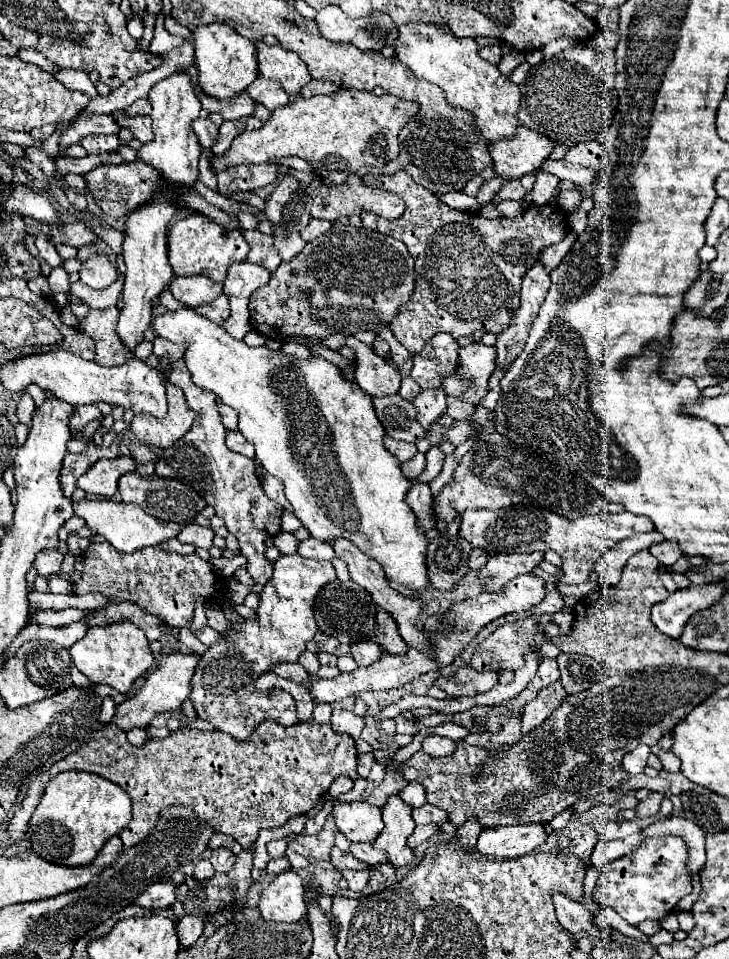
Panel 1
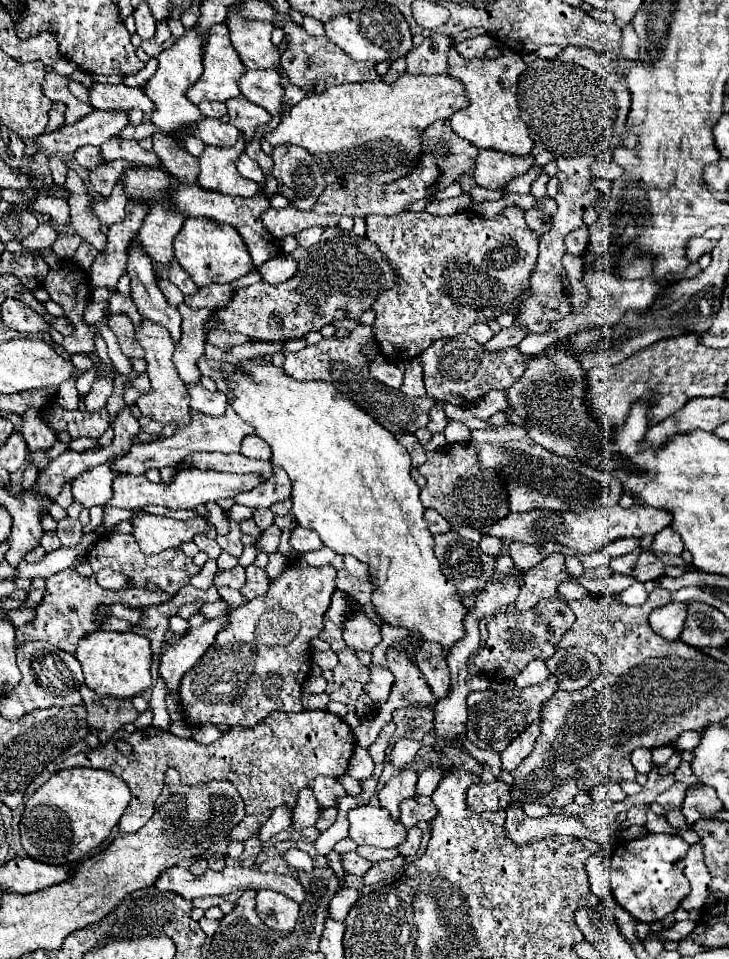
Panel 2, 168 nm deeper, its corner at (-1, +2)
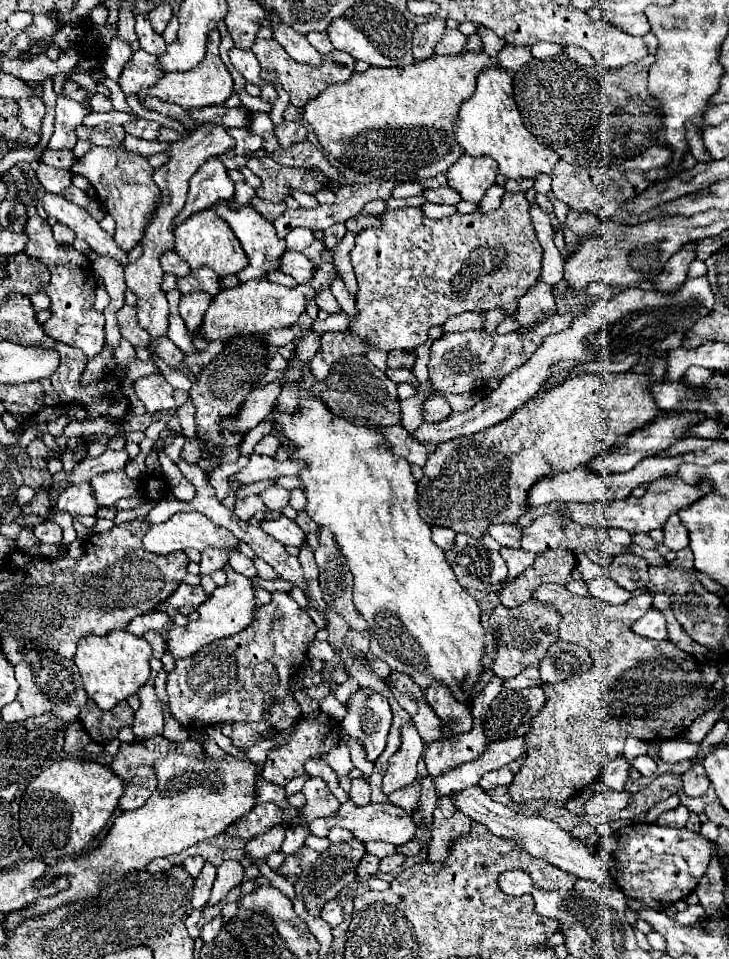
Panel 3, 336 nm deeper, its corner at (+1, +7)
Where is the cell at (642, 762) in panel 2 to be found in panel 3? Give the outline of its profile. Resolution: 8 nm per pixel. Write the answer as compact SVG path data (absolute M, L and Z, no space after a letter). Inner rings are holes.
M648 754L636 756L634 762L632 762L632 766L634 766L642 776L652 776L652 774L656 772L656 762L654 762L654 758L650 758Z

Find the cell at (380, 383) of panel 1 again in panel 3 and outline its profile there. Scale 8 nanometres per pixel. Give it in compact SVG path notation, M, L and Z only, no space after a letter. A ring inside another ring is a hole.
M386 368L386 376L394 382L416 382L412 370L406 368Z

